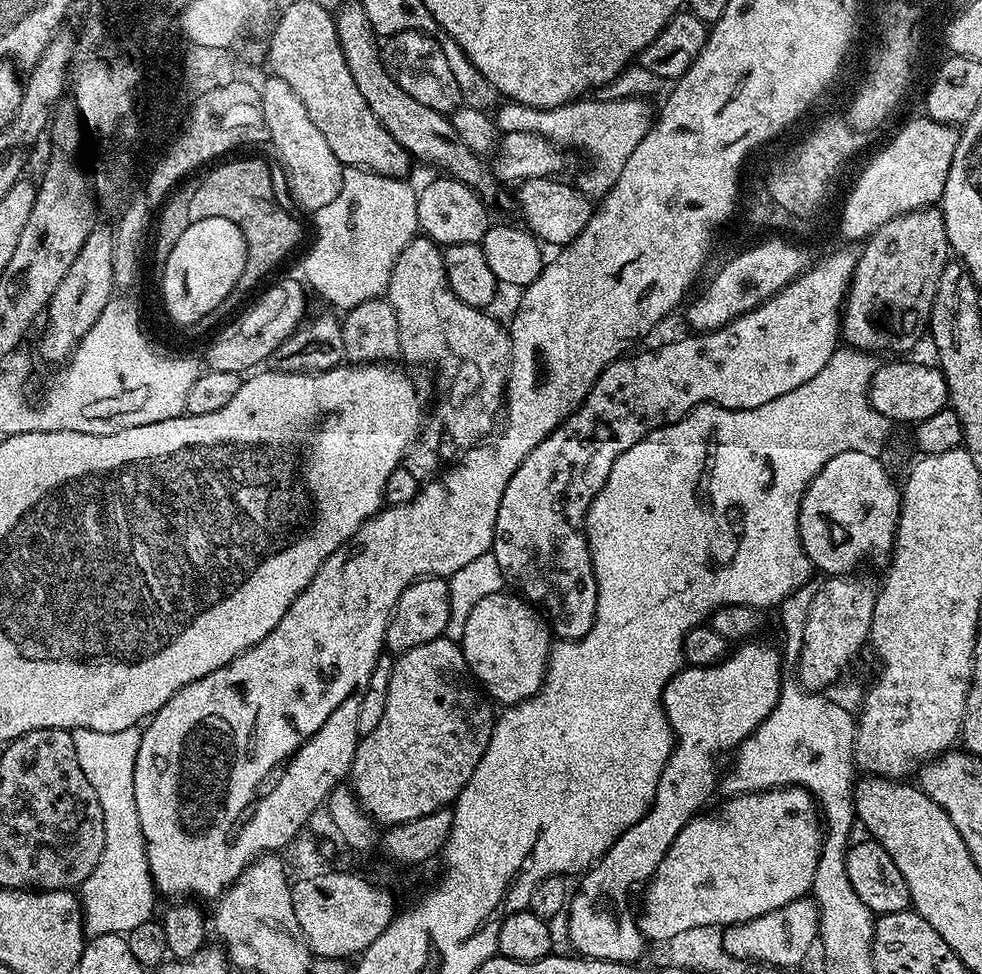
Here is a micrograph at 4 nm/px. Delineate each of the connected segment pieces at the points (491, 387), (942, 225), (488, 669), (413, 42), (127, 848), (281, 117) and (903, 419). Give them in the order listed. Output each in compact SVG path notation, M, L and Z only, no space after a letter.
M416 234L416 237L409 239L405 243L402 254L398 254L398 262L394 262L394 270L390 274L390 282L386 298L390 302L390 306L394 306L394 314L398 314L398 326L400 327L400 351L403 359L408 359L412 364L429 364L430 367L436 368L436 392L440 397L436 400L436 409L431 409L430 420L436 424L440 424L440 428L460 447L460 450L467 450L483 441L485 437L493 431L492 423L497 423L498 417L502 412L502 405L505 403L505 388L508 385L508 367L512 361L512 338L507 327L504 328L492 316L487 316L487 311L475 308L474 306L466 306L466 302L462 302L462 298L458 298L450 291L450 282L446 278L446 270L444 269L444 254L441 245L434 243L423 234Z
M939 207L919 208L916 212L907 212L890 222L886 222L877 232L872 233L863 245L864 249L859 249L856 257L856 269L852 275L852 281L848 287L848 295L844 298L842 309L842 340L845 345L858 348L862 352L869 354L881 354L880 352L896 352L892 354L908 354L908 351L920 340L920 335L925 335L932 318L932 303L934 294L938 290L938 282L942 278L942 270L948 265L950 259L950 249L948 247L948 235L946 234L946 222L943 211Z
M503 590L490 594L474 606L466 620L465 636L459 645L464 650L468 671L472 673L477 685L482 686L483 691L497 705L511 706L529 700L544 684L544 677L548 674L548 656L554 647L554 636L548 627L548 621L533 605L511 591Z
M399 32L381 43L380 57L386 74L390 74L390 78L394 78L394 82L398 82L398 86L410 94L410 98L422 102L422 106L430 106L430 110L445 114L451 114L461 107L454 70L450 70L450 62L446 62L446 54L442 54L442 46L435 38L424 32Z
M139 727L126 730L103 732L102 730L71 729L74 738L74 750L78 753L78 766L82 766L82 774L90 786L94 786L94 794L98 794L98 802L102 805L102 818L106 830L106 842L102 850L102 858L98 858L98 866L86 878L78 889L80 907L84 909L84 931L89 937L102 934L127 934L134 926L142 926L142 922L153 919L158 901L156 885L152 882L150 866L146 858L146 841L142 838L142 822L138 822L138 806L134 806L134 762L138 758L140 745Z
M273 75L267 77L265 86L260 90L260 107L264 115L264 125L268 131L268 140L276 147L276 152L284 163L284 176L288 179L288 188L292 191L297 206L305 208L308 214L322 210L322 206L329 204L338 194L338 190L342 190L345 165L341 164L338 158L334 158L334 150L330 150L326 138L322 138L322 130L314 126L306 106L302 106L302 98L298 98L298 94L294 94L294 90L290 90L290 86L282 82L282 78Z
M896 358L893 364L881 363L872 376L870 395L874 410L890 422L915 426L937 414L948 404L948 387L939 367L928 364L911 364L908 358Z

